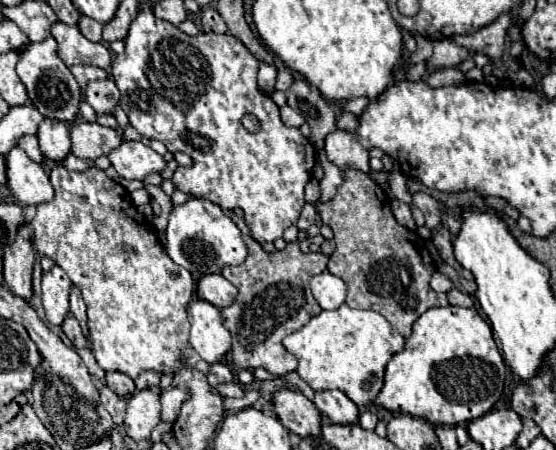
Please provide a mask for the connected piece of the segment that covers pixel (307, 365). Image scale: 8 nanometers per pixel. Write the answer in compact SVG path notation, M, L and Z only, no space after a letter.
M341 305L335 311L321 311L305 327L287 335L283 345L299 361L297 373L313 391L343 391L357 407L371 405L383 389L387 361L403 351L405 339L377 311L351 309Z

